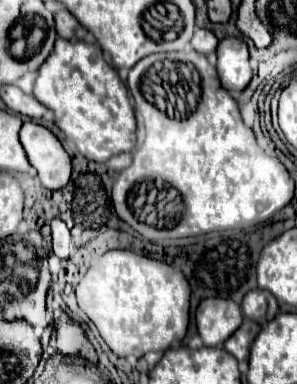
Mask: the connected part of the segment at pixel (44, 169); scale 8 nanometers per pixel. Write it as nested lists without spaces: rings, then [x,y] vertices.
[[[26,120],[20,130],[20,144],[44,188],[60,190],[68,184],[70,156],[48,128]]]

